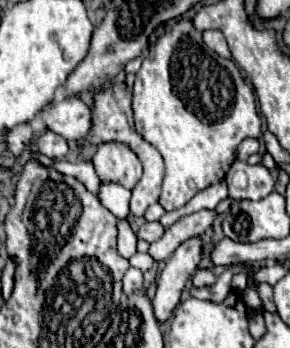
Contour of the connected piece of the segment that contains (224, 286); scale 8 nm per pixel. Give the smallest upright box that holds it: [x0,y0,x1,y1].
[191,264,250,304]

